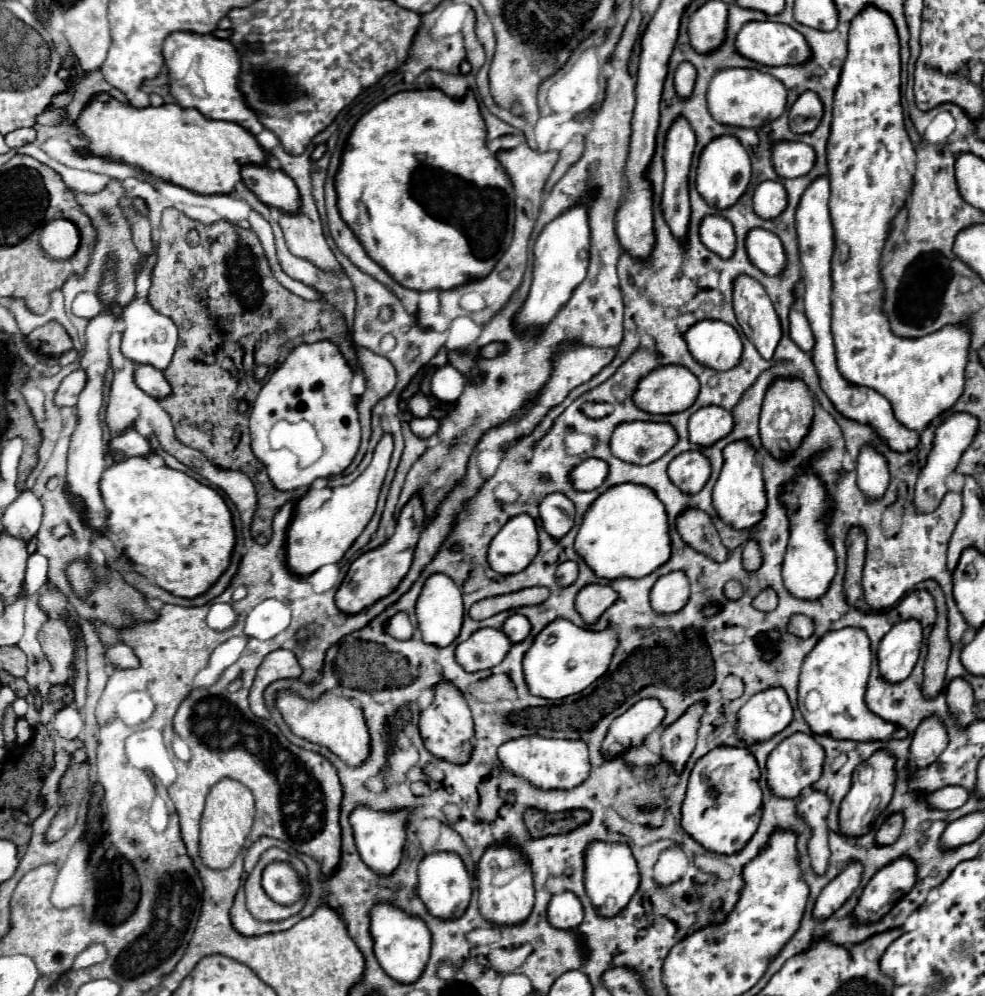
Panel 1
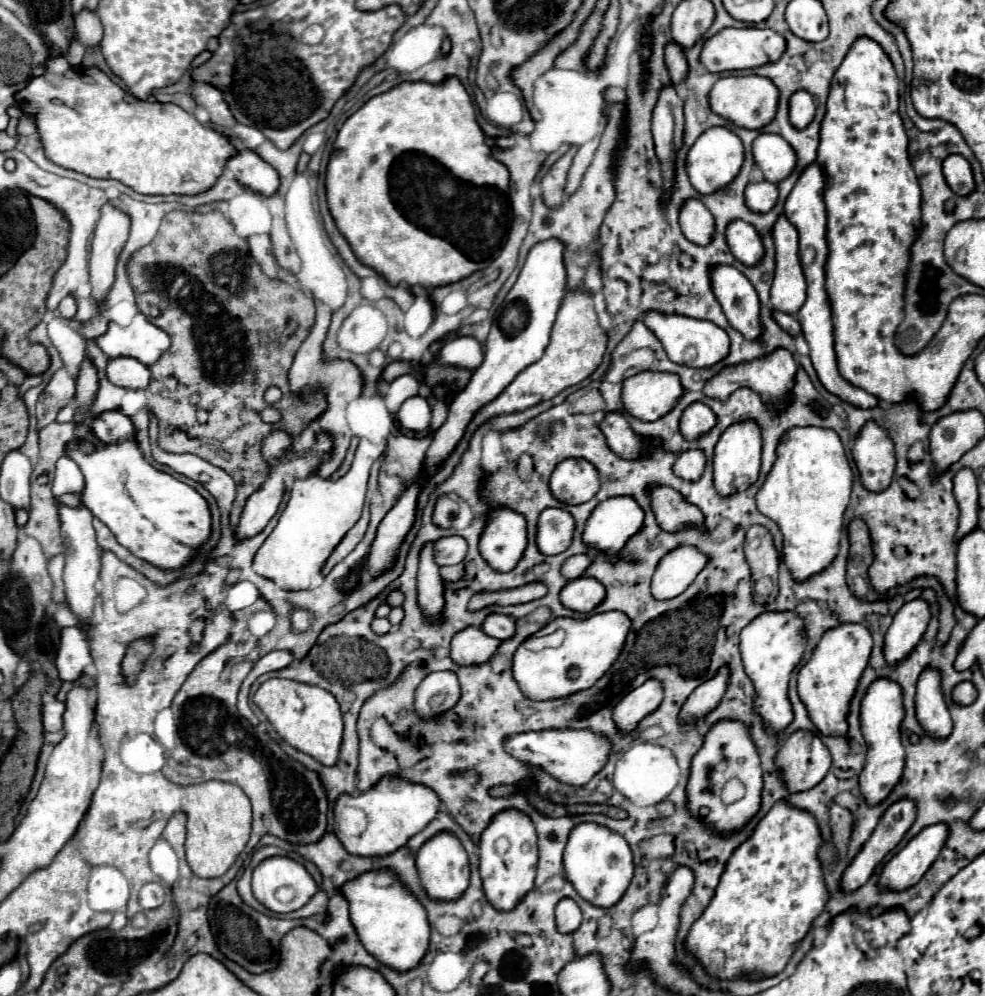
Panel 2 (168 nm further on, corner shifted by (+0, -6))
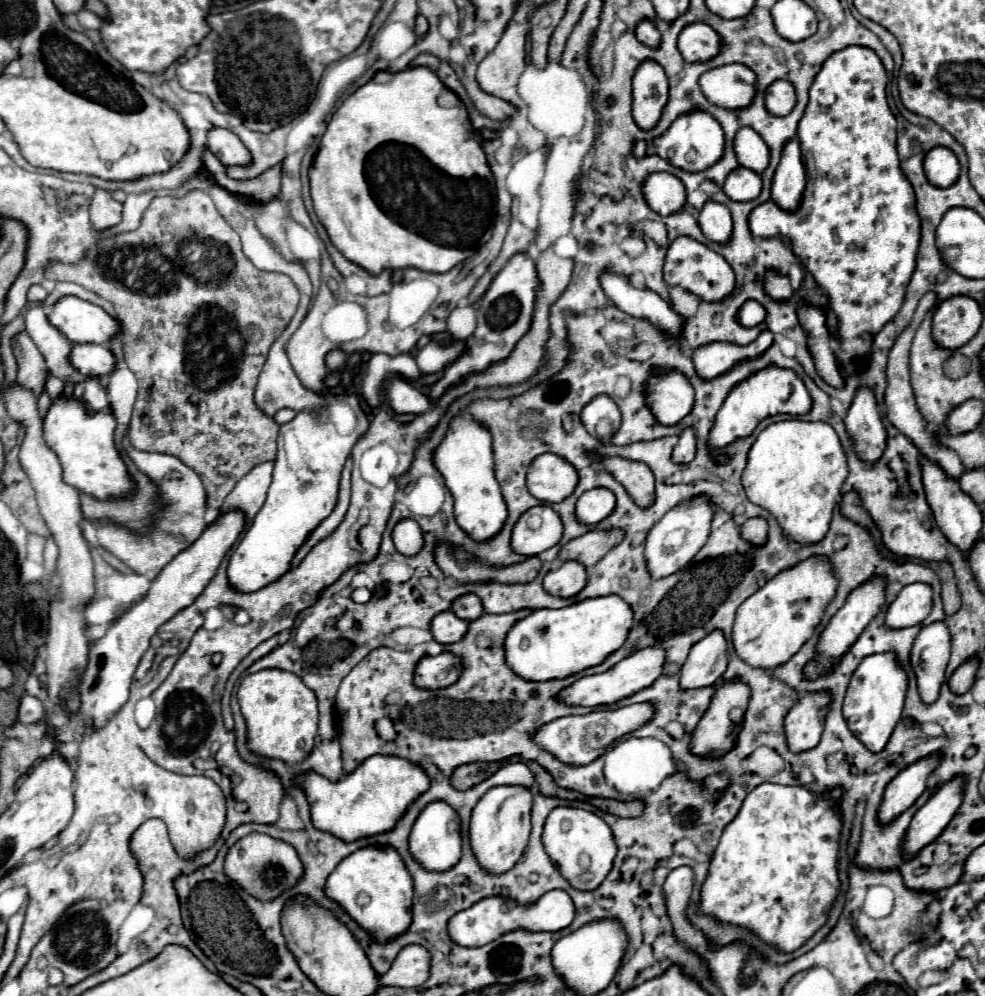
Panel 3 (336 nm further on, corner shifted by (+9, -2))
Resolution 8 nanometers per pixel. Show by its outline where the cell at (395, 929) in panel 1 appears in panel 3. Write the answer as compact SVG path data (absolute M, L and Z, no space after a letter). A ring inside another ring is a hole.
M390 845L360 847L344 857L328 877L326 893L380 941L404 933L412 921L412 877L398 851Z

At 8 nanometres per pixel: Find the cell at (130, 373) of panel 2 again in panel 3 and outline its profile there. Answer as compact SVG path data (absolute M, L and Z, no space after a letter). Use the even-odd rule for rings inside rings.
M96 343L72 345L68 361L76 371L80 371L86 377L110 375L116 365L116 357L112 357L110 349L106 345L96 345Z

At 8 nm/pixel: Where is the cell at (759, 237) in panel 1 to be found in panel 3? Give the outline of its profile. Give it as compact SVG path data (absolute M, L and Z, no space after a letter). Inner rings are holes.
M706 201L698 211L698 225L706 239L728 241L728 233L732 233L732 217L728 207L716 201Z

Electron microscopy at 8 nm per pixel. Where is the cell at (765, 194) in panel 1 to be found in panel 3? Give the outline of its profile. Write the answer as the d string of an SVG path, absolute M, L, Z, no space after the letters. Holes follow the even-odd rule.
M736 167L732 173L728 173L724 181L724 193L732 201L752 201L758 197L760 189L762 189L760 175L744 167Z

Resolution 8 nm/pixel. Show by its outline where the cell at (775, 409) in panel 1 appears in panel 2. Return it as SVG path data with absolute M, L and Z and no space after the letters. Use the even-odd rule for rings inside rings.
M777 349L777 353L771 353L769 357L763 359L755 359L749 361L745 365L737 365L733 369L723 369L717 377L713 377L713 381L707 381L703 387L703 393L707 397L715 397L715 399L727 399L735 389L739 387L749 387L753 391L757 391L763 399L763 403L771 409L771 411L785 411L787 405L791 403L791 391L795 387L795 375L797 375L797 361L793 359L793 355L787 349Z

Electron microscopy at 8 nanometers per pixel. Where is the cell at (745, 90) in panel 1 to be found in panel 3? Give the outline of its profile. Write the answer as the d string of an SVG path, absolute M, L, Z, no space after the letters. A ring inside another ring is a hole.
M740 63L714 67L700 75L700 89L708 101L726 109L750 105L754 97L756 75Z

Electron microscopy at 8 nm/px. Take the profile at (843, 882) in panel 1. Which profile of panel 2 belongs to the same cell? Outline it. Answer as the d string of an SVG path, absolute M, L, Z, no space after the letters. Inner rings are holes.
M901 799L901 801L893 803L893 805L883 813L883 817L881 817L879 825L875 827L873 835L869 837L869 841L863 845L863 849L857 853L857 857L855 857L855 859L849 863L849 867L845 869L845 873L843 873L843 877L841 877L841 891L843 891L843 893L853 893L853 891L857 891L859 887L863 887L863 885L869 881L869 877L875 873L875 869L881 865L883 857L885 857L891 849L895 849L895 847L899 845L899 841L903 839L903 835L905 835L905 833L909 831L909 827L913 825L913 821L915 821L915 803L913 803L913 801Z

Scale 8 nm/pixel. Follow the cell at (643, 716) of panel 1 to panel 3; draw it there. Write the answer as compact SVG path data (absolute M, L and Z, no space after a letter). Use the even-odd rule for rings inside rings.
M644 647L644 649L638 649L632 655L628 655L626 659L622 659L620 663L616 663L614 667L610 667L608 671L578 679L570 687L566 687L558 697L560 697L560 701L564 701L568 705L584 705L584 707L616 703L616 701L620 701L624 697L630 697L630 695L638 693L640 689L652 685L662 675L664 661L666 661L666 651L660 649L660 647Z

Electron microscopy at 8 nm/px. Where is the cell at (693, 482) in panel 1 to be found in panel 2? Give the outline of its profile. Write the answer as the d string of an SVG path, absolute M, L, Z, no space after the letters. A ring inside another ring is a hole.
M685 451L677 455L673 473L685 481L699 481L705 471L705 455L701 451Z

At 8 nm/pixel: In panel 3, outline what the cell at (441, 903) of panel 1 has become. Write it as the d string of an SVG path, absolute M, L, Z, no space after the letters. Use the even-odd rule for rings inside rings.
M432 801L428 803L420 815L416 817L410 833L410 851L426 869L450 869L460 861L460 849L462 849L462 837L460 837L460 817L458 813L444 801Z

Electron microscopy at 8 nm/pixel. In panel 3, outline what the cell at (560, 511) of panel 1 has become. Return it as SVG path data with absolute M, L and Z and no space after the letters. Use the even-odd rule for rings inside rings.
M536 505L520 515L512 529L510 547L520 555L538 555L554 547L562 537L558 513L550 505Z

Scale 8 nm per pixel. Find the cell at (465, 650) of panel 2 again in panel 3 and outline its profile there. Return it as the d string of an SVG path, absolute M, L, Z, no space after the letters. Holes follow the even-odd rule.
M442 611L442 613L434 615L434 619L430 623L430 633L432 633L434 641L438 641L442 645L460 641L464 637L466 629L468 629L468 623L460 617L456 617L452 611Z

